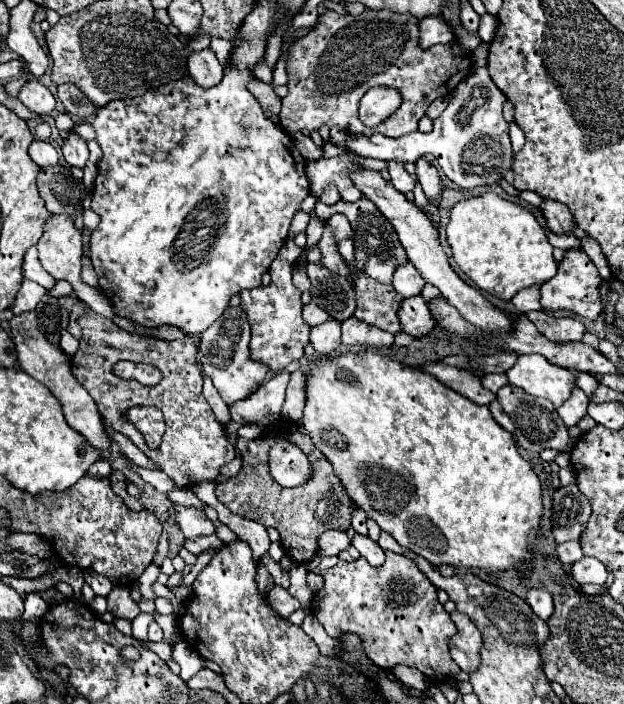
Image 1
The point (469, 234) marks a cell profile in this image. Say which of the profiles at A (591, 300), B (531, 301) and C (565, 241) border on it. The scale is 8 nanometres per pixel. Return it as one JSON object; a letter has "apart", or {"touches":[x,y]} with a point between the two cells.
{"A":{"touches":[553,276]},"B":{"touches":[525,287]},"C":{"touches":[548,241]}}

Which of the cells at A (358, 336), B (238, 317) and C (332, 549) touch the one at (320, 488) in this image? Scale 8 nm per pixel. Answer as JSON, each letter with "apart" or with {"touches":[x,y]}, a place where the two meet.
{"A":"apart","B":"apart","C":{"touches":[322,533]}}

